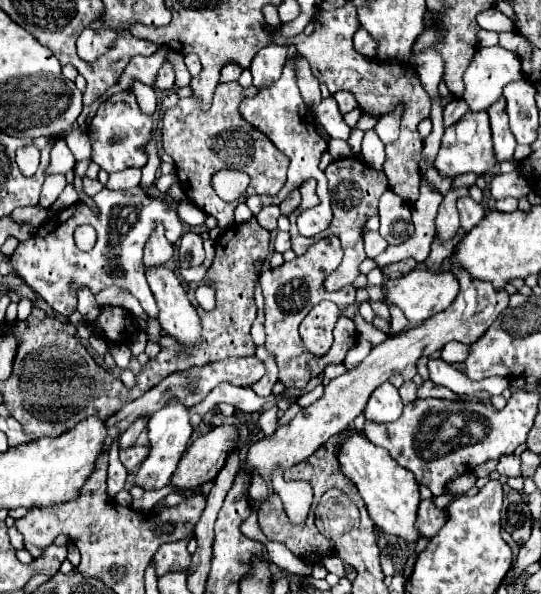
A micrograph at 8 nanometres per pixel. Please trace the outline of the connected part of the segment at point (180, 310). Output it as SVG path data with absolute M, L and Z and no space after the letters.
M164 265L162 269L148 269L146 279L160 307L158 321L162 329L184 345L198 343L202 331L200 317L188 301L176 273Z

